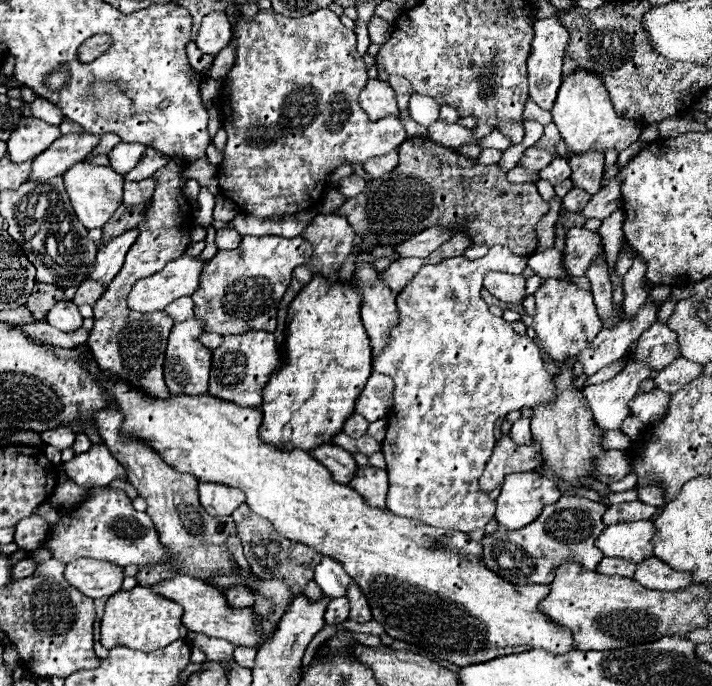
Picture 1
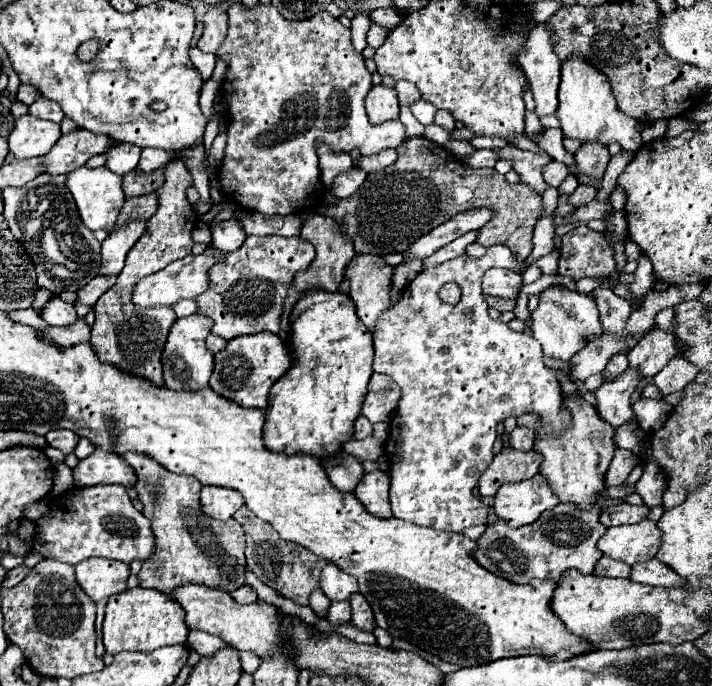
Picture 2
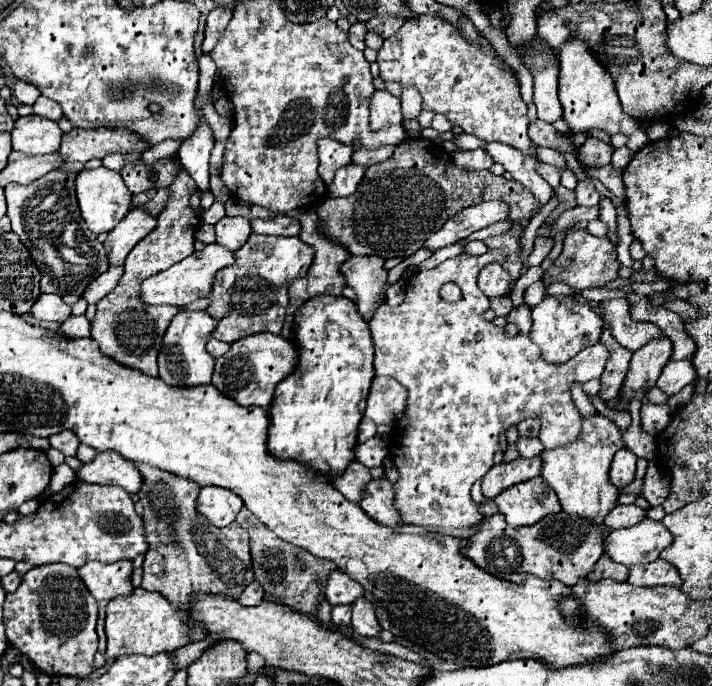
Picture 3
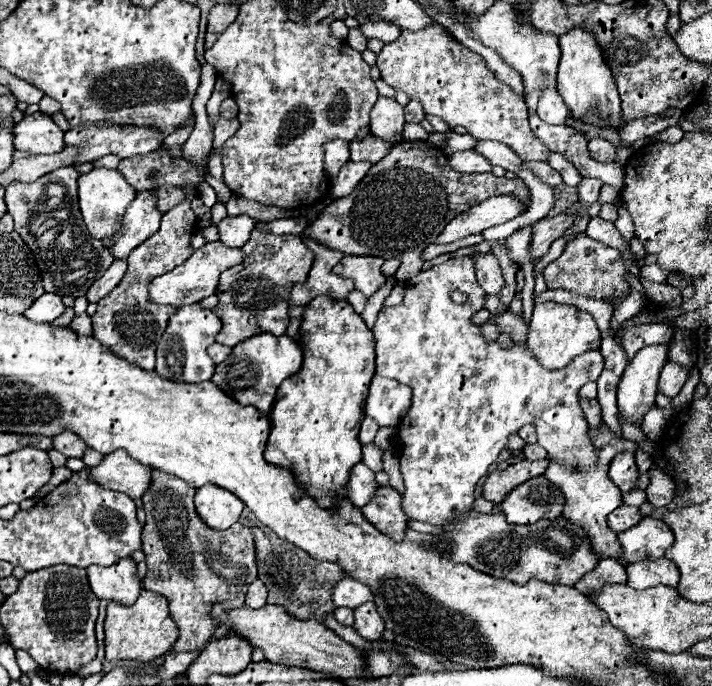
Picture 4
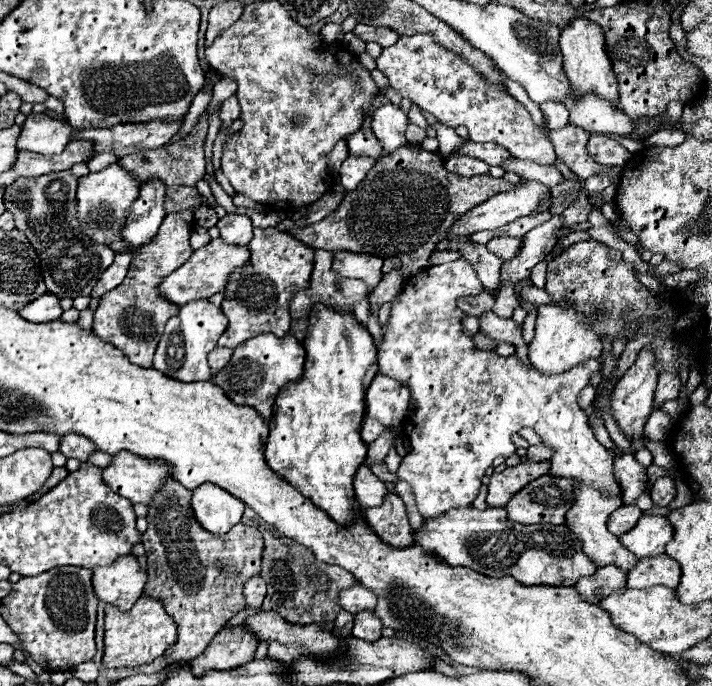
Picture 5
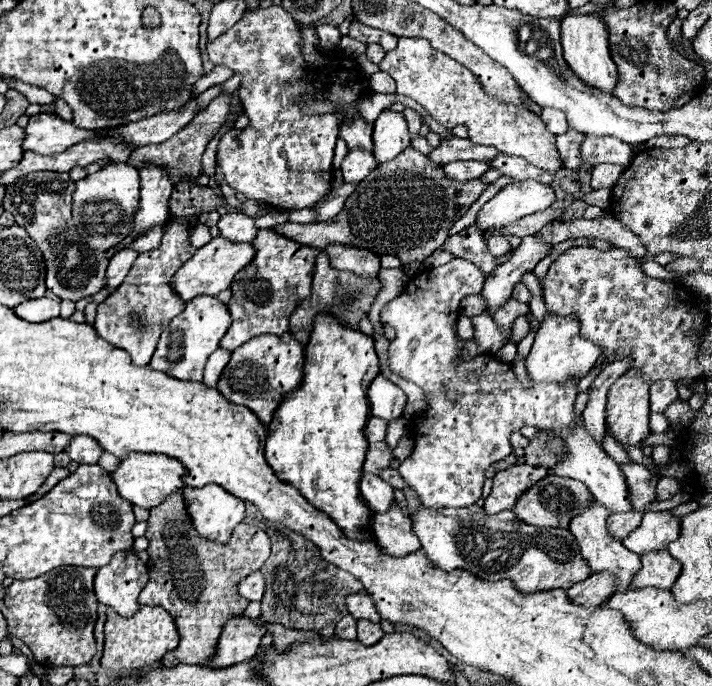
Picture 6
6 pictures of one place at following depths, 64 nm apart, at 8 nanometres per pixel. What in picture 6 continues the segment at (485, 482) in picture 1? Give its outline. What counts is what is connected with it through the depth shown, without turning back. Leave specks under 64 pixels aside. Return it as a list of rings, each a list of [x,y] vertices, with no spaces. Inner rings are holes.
[[[528,464],[522,466],[510,466],[508,470],[498,472],[492,480],[492,492],[486,498],[484,504],[484,512],[486,514],[496,514],[502,510],[512,510],[516,506],[516,502],[520,500],[518,496],[522,496],[526,490],[530,490],[538,480],[546,478],[548,470],[544,468],[534,468]]]

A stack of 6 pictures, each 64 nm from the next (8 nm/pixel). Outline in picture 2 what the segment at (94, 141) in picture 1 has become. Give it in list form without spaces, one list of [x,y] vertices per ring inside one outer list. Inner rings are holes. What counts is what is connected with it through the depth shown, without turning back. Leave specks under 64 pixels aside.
[[[74,130],[58,140],[58,144],[46,154],[46,174],[68,174],[84,166],[92,156],[106,154],[120,142],[106,134]]]

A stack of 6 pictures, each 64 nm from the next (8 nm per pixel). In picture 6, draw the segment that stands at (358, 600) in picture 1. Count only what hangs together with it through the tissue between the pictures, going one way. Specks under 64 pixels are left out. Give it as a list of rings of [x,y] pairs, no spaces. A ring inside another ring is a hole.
[[[358,620],[358,640],[364,644],[364,646],[374,646],[382,640],[384,632],[380,628],[380,624],[370,624],[368,620]]]

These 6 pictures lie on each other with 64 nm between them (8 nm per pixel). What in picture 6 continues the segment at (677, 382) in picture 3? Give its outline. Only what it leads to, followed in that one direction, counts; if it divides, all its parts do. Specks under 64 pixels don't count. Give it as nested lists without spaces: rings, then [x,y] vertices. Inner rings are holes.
[[[658,380],[650,384],[650,410],[664,414],[664,410],[678,400],[678,390],[672,380]]]

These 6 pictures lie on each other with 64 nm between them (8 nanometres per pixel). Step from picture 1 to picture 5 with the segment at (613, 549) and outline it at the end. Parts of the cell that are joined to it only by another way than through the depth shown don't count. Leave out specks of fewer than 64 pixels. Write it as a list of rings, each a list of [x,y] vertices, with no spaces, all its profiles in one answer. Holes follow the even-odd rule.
[[[644,514],[640,522],[620,538],[620,542],[638,558],[648,558],[664,554],[664,548],[672,538],[674,526],[666,516]]]

